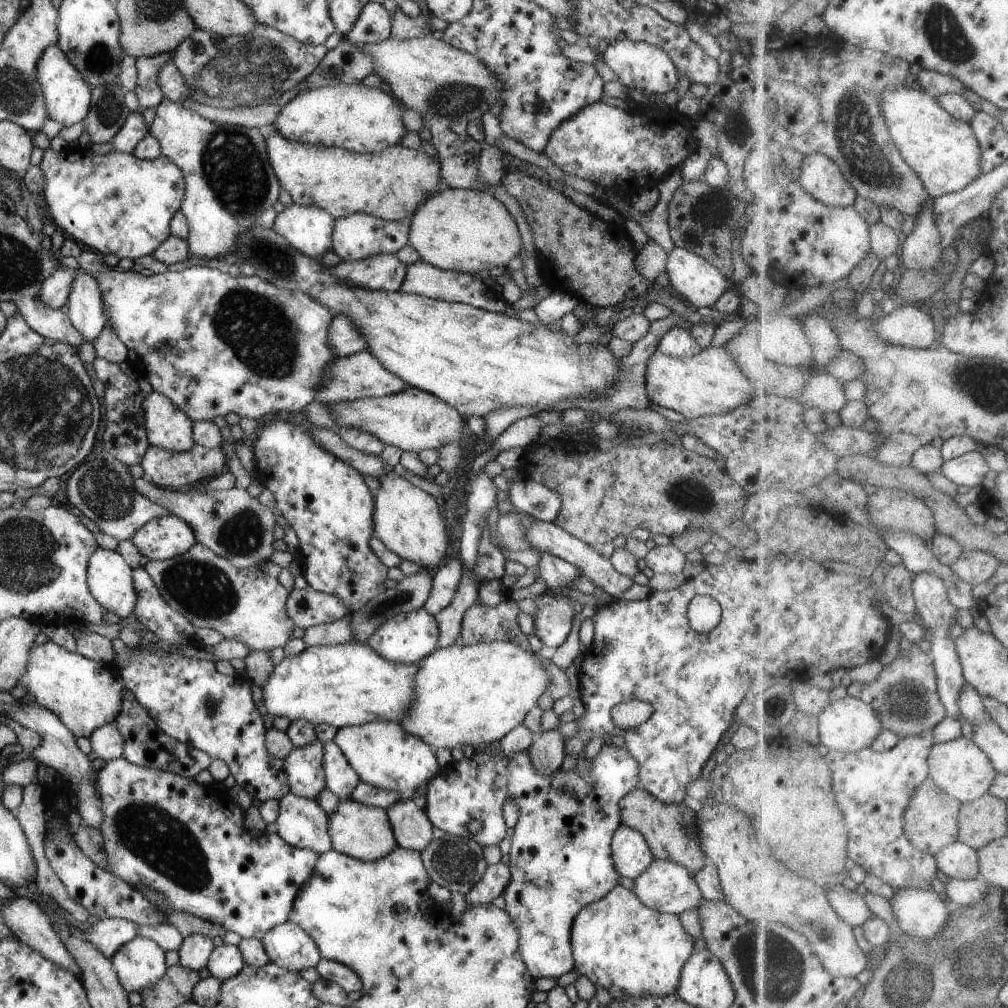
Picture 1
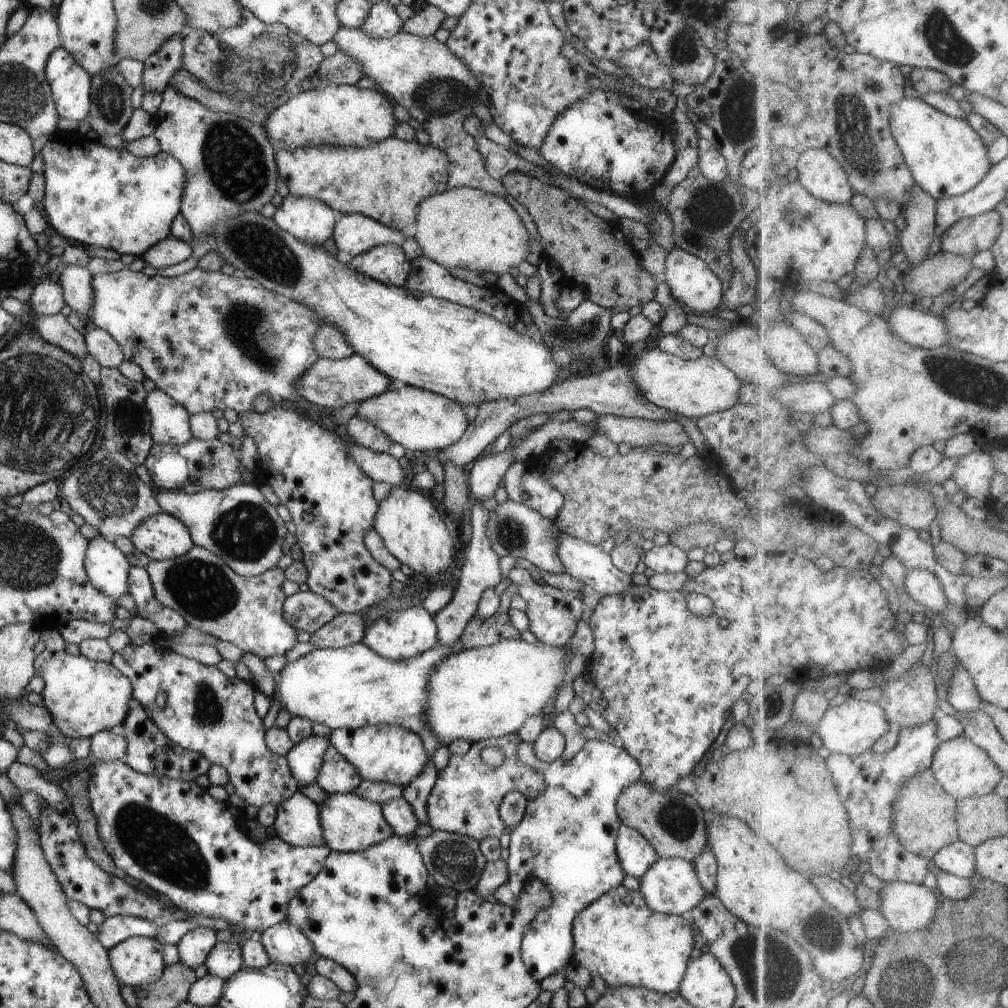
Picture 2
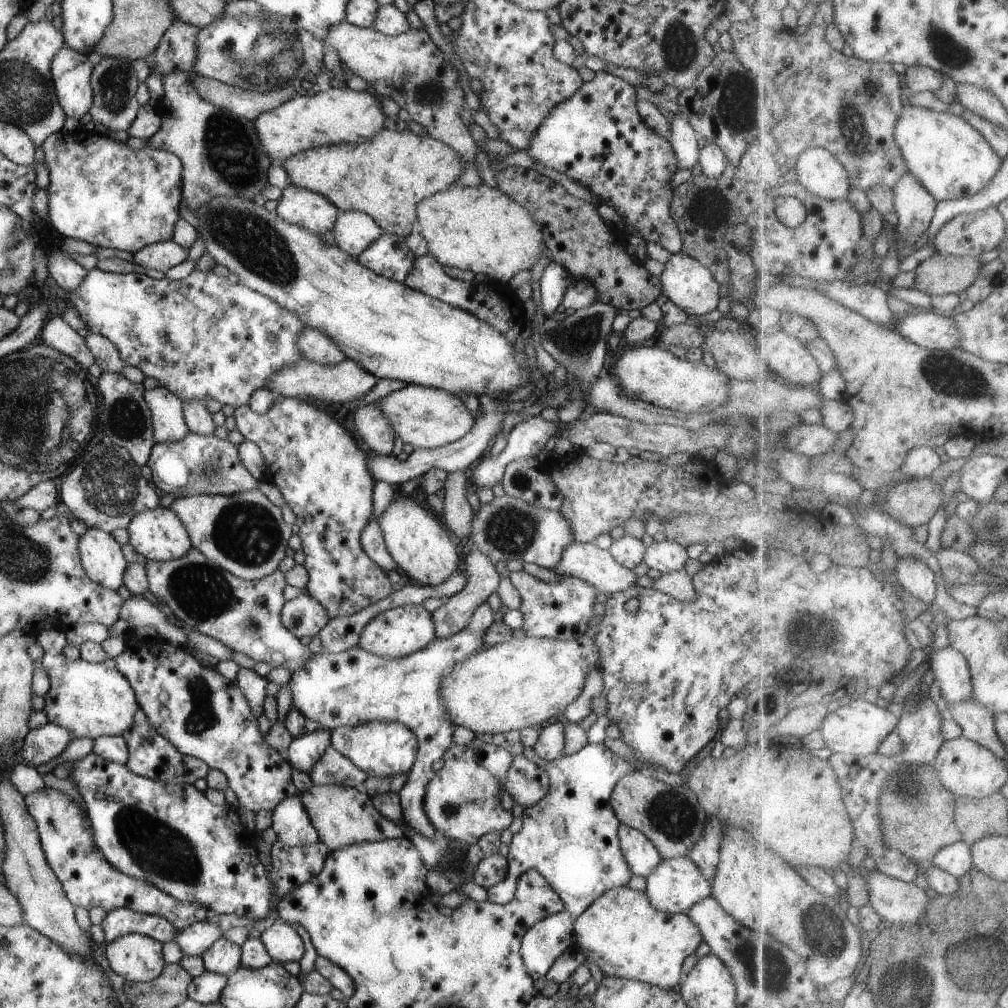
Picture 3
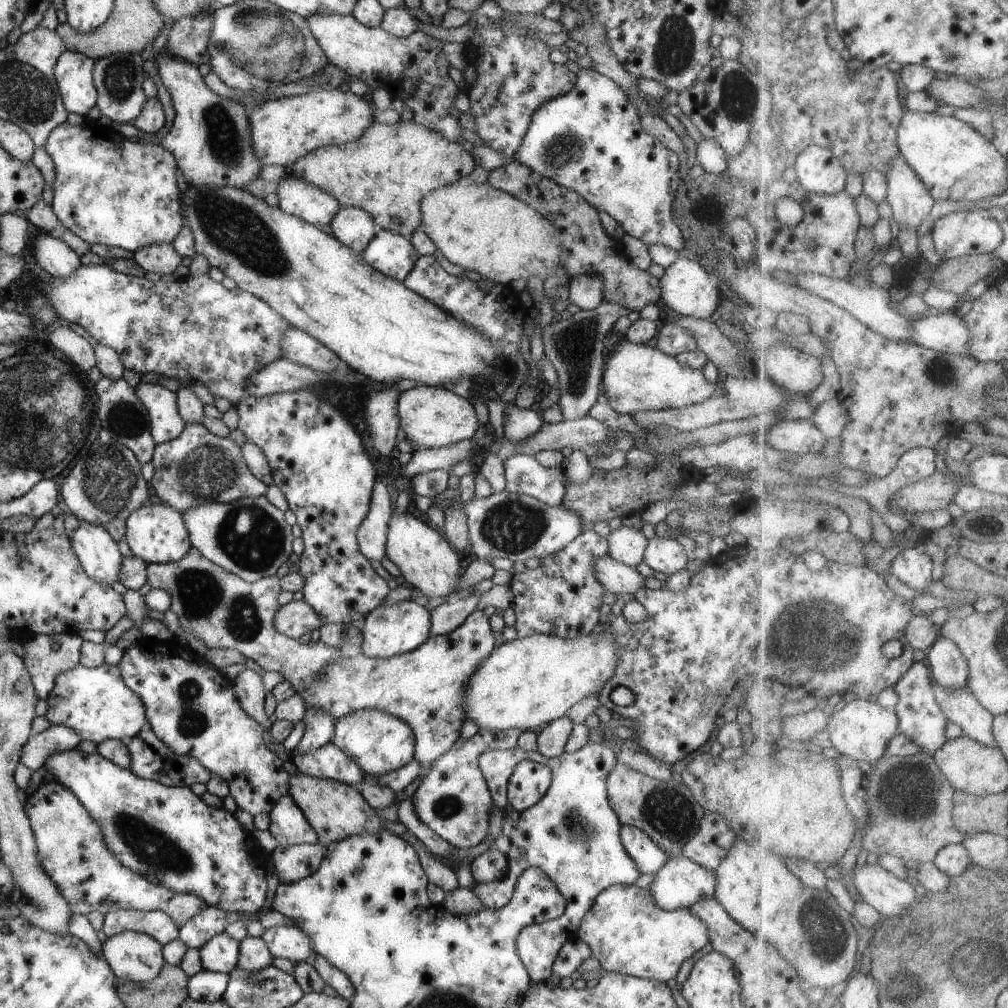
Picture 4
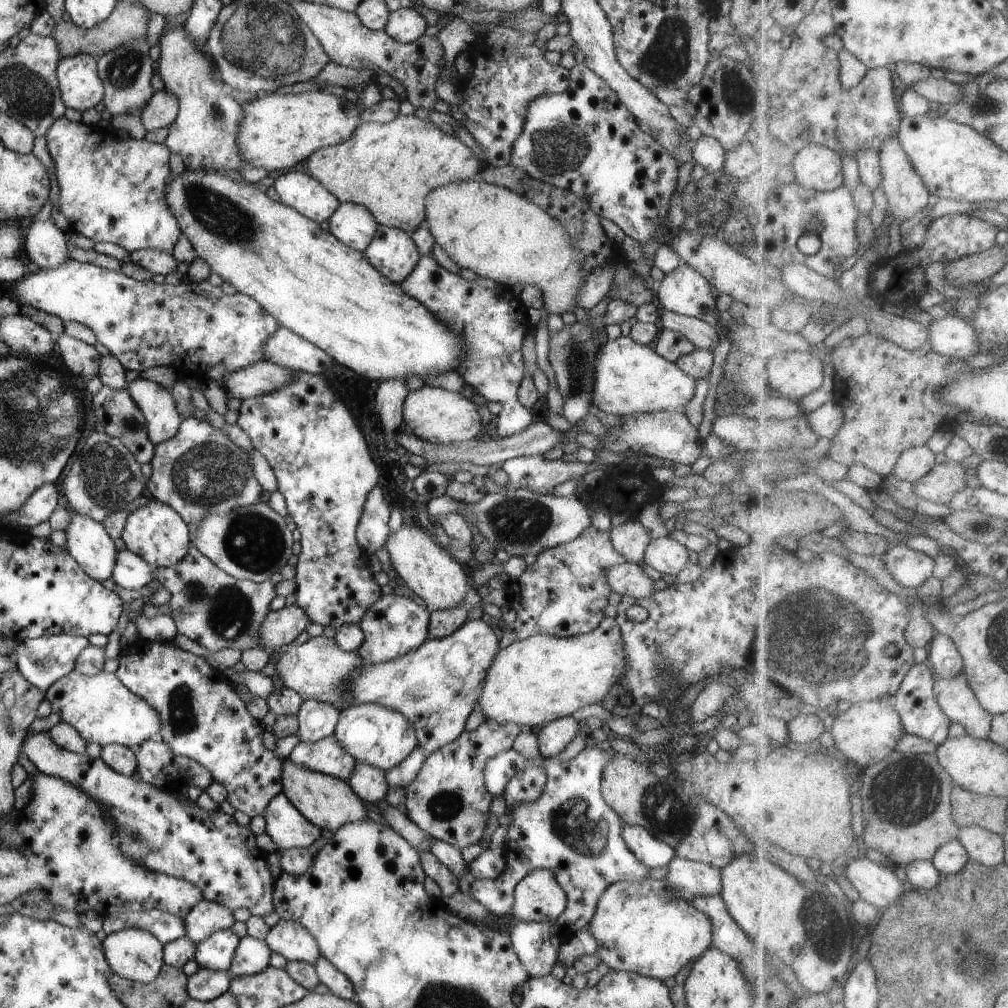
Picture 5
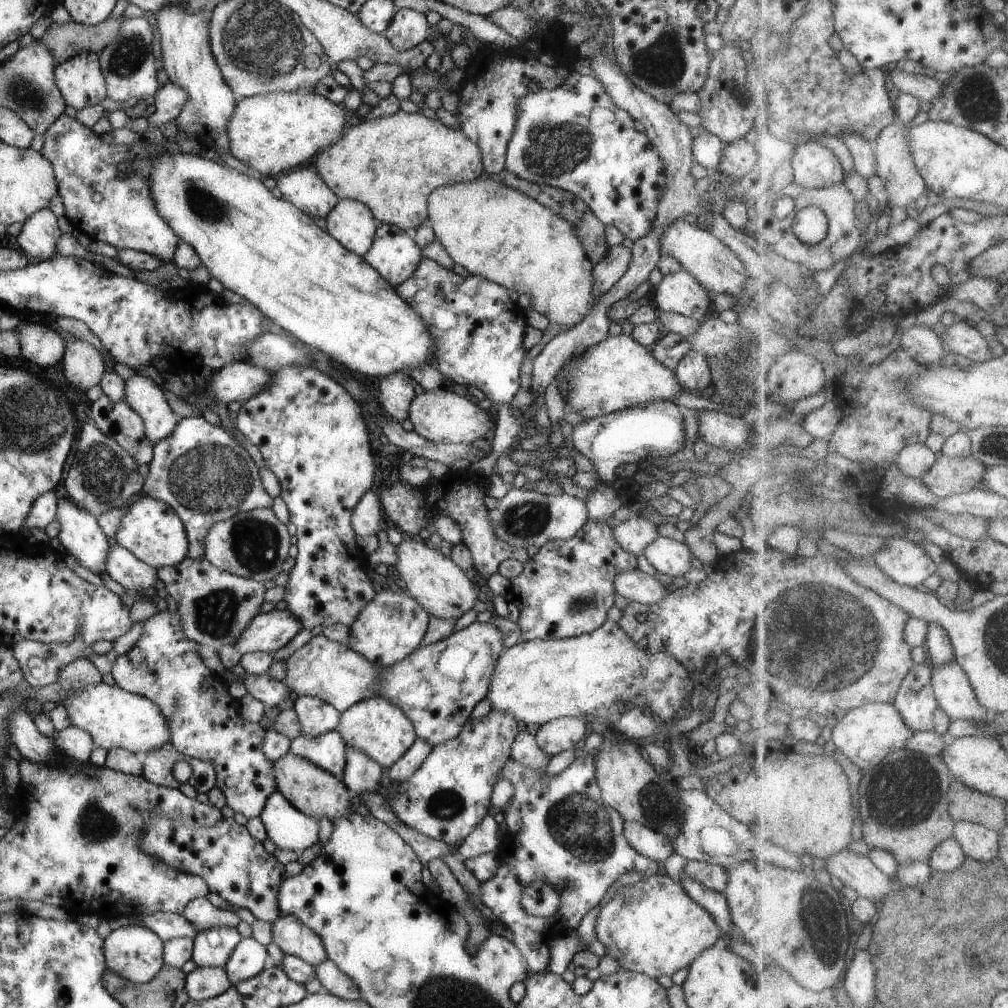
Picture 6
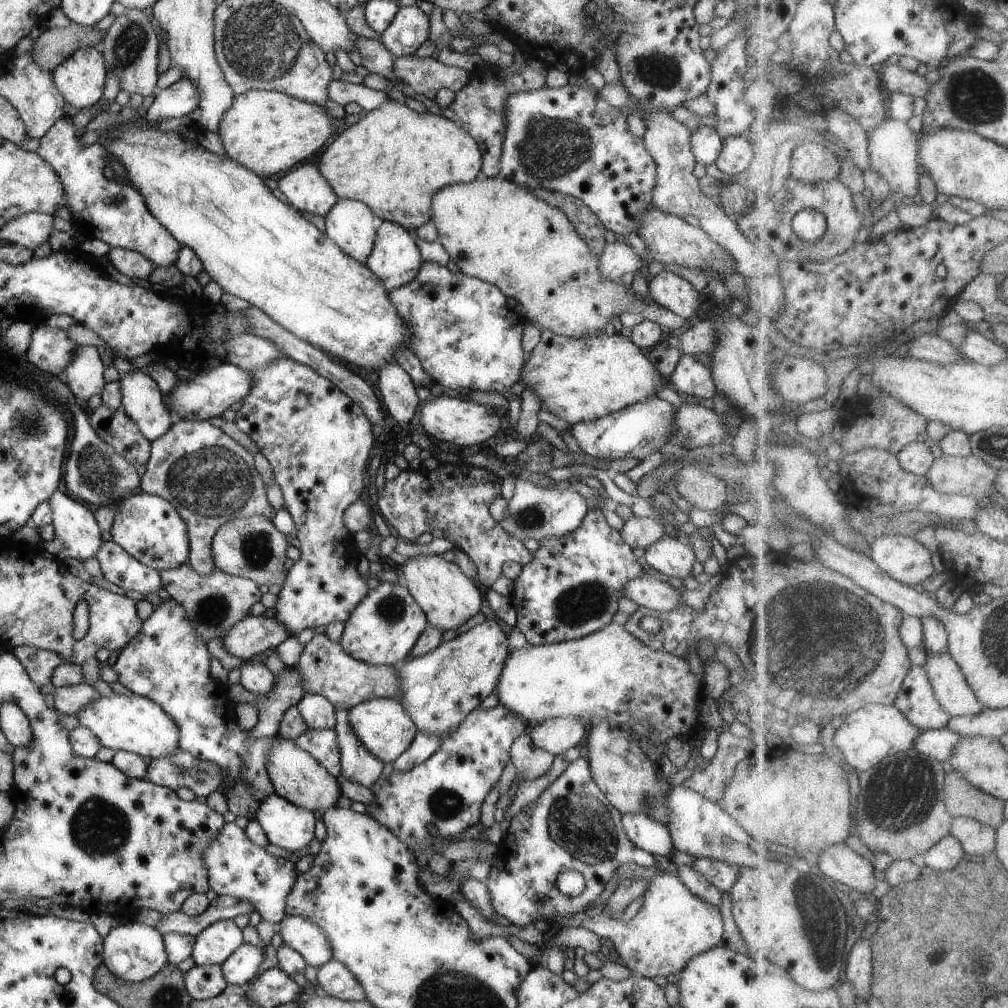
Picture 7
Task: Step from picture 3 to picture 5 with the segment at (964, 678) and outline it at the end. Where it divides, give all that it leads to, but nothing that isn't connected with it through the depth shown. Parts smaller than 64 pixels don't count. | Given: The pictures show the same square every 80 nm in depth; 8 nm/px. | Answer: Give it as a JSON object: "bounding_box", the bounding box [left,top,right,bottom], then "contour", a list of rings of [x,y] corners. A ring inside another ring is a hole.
{"bounding_box":[929,630,965,679],"contour":[[[938,630],[932,641],[929,662],[942,679],[965,671],[965,660],[956,641]]]}

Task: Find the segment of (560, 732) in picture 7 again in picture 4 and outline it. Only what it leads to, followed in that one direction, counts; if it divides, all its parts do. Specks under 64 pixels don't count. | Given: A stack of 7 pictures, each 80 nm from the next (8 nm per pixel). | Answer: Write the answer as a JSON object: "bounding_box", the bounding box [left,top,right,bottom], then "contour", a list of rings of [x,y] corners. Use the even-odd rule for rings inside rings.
{"bounding_box":[537,717,574,757],"contour":[[[562,717],[545,725],[537,732],[537,752],[543,757],[557,757],[565,752],[564,747],[570,738],[574,724]]]}

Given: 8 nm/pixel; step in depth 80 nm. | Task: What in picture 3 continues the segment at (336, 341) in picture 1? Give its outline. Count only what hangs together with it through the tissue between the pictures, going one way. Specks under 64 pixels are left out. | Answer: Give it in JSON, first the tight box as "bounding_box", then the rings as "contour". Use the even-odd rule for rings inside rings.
{"bounding_box":[297,327,345,365],"contour":[[[308,327],[297,338],[297,349],[301,355],[321,365],[335,365],[345,359],[344,353],[325,334]]]}

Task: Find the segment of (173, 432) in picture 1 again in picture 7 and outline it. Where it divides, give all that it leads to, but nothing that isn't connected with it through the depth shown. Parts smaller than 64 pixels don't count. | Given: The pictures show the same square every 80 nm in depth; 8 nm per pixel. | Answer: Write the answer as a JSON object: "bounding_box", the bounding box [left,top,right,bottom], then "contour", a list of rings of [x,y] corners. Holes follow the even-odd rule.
{"bounding_box":[118,371,174,442],"contour":[[[132,371],[124,373],[118,382],[121,408],[138,425],[144,438],[152,442],[174,424],[173,414],[153,378],[142,371]]]}

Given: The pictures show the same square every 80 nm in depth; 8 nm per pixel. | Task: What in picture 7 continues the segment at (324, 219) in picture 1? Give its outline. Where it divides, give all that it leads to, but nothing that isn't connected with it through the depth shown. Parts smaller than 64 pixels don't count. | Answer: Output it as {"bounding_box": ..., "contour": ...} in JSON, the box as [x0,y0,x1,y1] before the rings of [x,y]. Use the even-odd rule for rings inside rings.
{"bounding_box":[277,163,340,217],"contour":[[[300,163],[286,175],[279,176],[277,182],[290,205],[301,213],[312,212],[325,217],[340,199],[319,168],[311,163]]]}

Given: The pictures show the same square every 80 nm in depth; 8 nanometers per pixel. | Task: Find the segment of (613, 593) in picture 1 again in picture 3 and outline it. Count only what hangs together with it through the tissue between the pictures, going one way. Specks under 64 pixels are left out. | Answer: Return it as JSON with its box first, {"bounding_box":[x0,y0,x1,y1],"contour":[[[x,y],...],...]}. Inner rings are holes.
{"bounding_box":[556,540,638,596],"contour":[[[576,540],[564,549],[556,571],[581,578],[608,596],[632,588],[638,577],[632,569],[618,564],[608,549]]]}

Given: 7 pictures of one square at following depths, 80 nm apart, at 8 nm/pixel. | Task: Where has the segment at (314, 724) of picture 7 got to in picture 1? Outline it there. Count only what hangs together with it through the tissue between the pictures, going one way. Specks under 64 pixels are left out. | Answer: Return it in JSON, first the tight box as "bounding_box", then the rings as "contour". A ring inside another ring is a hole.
{"bounding_box":[285,739,325,799],"contour":[[[320,739],[294,747],[285,756],[290,790],[301,797],[315,799],[325,788],[323,746]]]}

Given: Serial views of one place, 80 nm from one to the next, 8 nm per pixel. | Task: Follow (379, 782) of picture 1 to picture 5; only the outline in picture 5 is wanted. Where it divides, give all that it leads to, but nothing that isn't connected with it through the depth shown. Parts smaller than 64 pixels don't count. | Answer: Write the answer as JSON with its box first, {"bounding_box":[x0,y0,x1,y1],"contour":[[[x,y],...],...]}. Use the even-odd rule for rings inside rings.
{"bounding_box":[335,703,419,772],"contour":[[[376,703],[350,705],[339,711],[335,726],[335,739],[356,761],[362,761],[386,772],[400,764],[419,744],[415,728],[397,710]]]}

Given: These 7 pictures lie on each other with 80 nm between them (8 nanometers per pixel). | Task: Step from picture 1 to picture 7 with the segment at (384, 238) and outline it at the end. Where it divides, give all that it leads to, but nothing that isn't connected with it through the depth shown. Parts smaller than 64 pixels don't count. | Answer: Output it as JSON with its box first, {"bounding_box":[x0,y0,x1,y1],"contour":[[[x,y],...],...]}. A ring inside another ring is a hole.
{"bounding_box":[325,199,377,265],"contour":[[[339,199],[325,216],[325,233],[346,256],[365,265],[377,237],[372,220],[374,213],[367,204]]]}

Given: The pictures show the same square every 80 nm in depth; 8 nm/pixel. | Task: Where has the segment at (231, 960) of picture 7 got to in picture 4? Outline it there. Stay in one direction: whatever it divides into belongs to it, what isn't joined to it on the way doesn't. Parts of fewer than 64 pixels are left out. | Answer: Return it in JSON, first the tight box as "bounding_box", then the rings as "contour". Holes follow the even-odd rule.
{"bounding_box":[237,937,273,973],"contour":[[[245,937],[239,942],[237,968],[244,973],[255,973],[269,967],[273,959],[262,937]]]}

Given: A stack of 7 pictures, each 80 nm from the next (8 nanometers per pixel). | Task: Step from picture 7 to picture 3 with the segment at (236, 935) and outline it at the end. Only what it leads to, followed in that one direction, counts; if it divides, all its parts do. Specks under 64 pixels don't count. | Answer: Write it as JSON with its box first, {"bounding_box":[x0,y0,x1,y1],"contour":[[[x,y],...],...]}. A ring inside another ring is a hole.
{"bounding_box":[200,937,241,975],"contour":[[[220,937],[200,958],[206,971],[227,975],[241,966],[241,946]]]}

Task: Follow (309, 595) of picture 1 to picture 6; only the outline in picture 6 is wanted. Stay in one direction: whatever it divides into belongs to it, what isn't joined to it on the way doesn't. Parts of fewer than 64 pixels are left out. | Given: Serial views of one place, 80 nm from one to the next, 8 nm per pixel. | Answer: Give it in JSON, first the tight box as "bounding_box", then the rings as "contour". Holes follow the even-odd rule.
{"bounding_box":[234,609,300,655],"contour":[[[286,609],[258,613],[236,639],[234,646],[241,655],[258,651],[275,652],[286,646],[300,629],[299,619]]]}

